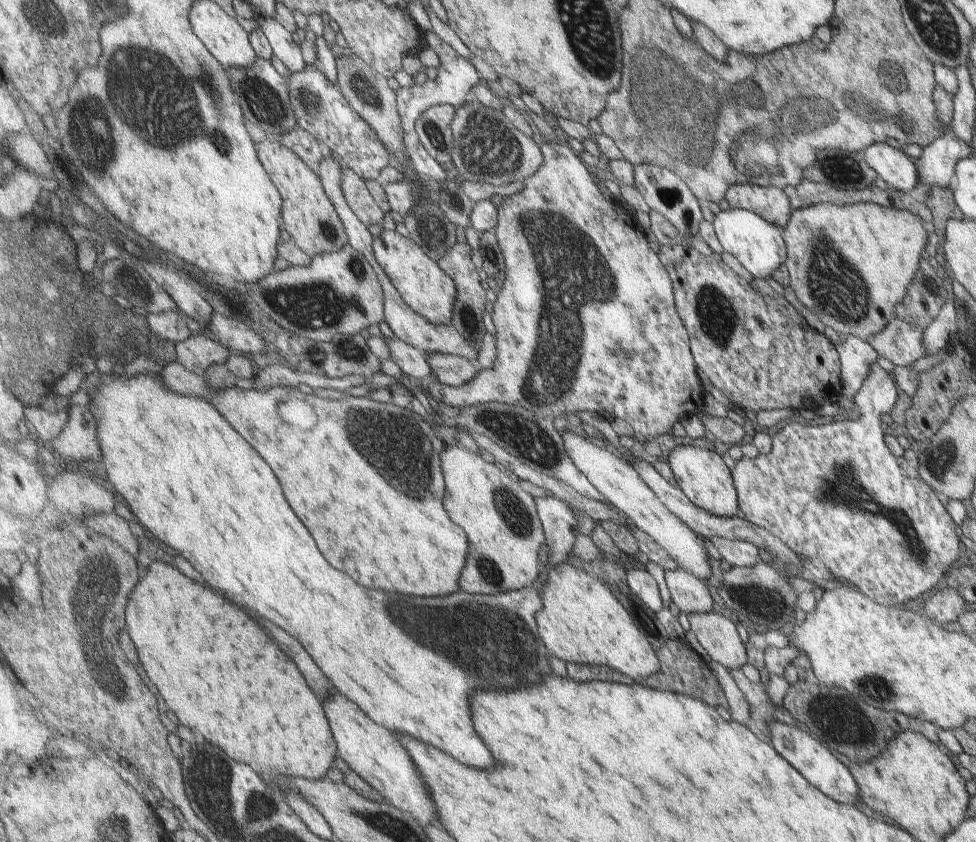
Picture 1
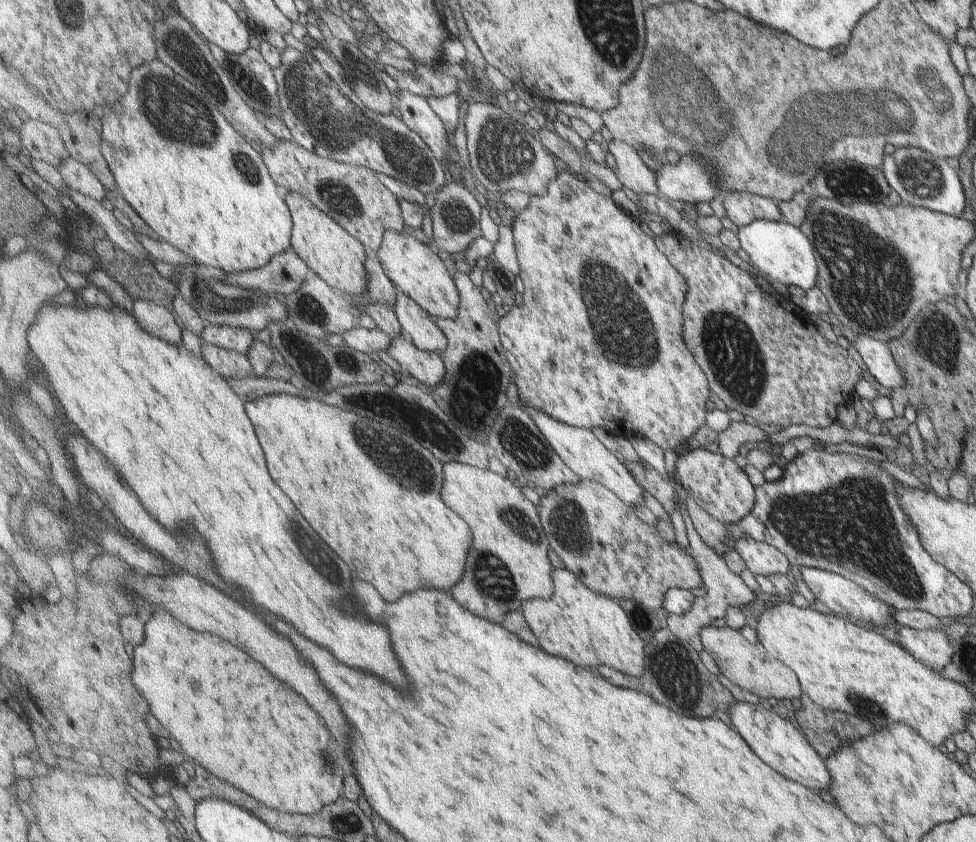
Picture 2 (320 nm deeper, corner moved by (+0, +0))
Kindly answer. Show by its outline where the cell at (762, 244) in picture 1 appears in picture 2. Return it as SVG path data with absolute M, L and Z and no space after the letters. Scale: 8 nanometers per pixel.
M753 220L739 226L734 234L740 248L748 256L751 264L769 282L776 286L795 285L803 290L814 288L817 281L817 266L812 244L803 232L784 221Z

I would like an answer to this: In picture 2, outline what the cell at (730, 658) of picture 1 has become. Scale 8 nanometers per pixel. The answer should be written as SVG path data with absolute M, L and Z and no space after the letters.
M707 625L701 628L700 641L702 649L709 654L711 660L715 662L719 672L743 690L748 690L757 695L758 698L775 698L781 700L793 700L800 698L803 691L800 689L799 679L796 673L781 661L769 656L766 650L758 642L749 643L738 630L731 627L718 628L713 625Z

